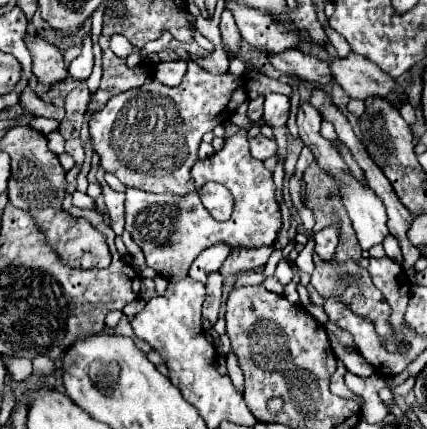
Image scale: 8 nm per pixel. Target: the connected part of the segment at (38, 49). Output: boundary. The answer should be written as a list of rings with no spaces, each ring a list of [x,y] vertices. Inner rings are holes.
[[[27,34],[27,48],[33,58],[33,74],[37,76],[39,84],[51,86],[67,76],[63,54],[57,46],[47,44],[39,36]]]

